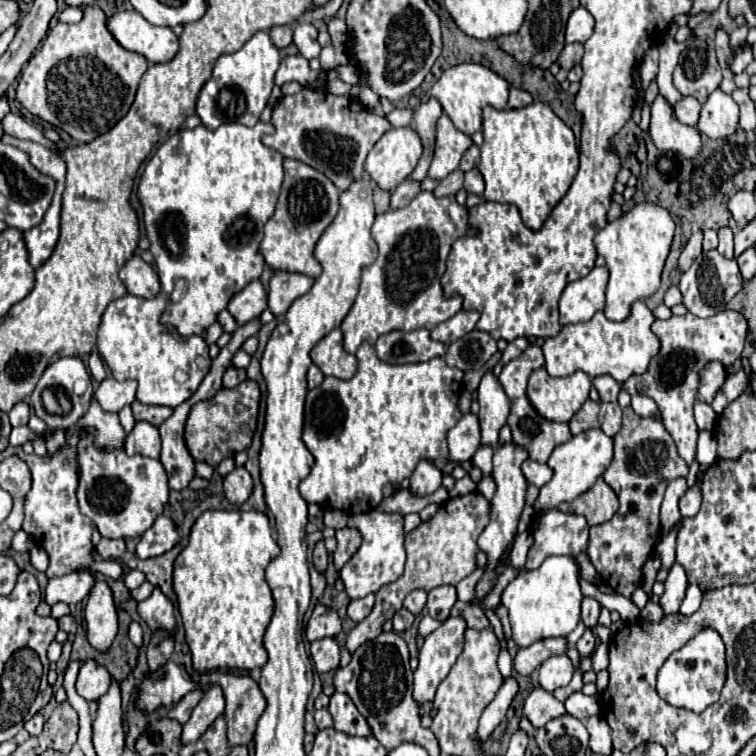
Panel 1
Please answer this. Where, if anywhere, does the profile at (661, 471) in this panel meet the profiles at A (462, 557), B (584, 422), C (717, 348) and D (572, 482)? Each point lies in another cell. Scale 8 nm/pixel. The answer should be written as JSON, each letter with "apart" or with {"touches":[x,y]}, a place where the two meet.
{"A":"apart","B":"apart","C":{"touches":[663,423]},"D":{"touches":[612,456]}}

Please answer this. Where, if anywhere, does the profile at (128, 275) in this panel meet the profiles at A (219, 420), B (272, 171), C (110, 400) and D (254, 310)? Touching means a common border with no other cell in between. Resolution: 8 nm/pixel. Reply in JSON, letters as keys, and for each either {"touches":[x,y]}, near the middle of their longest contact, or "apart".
{"A":"apart","B":{"touches":[158,278]},"C":"apart","D":"apart"}

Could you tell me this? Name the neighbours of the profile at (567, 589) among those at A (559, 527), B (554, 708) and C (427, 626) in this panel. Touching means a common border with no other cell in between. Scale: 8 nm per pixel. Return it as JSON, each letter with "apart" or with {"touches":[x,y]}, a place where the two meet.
{"A":{"touches":[551,555]},"B":"apart","C":"apart"}

